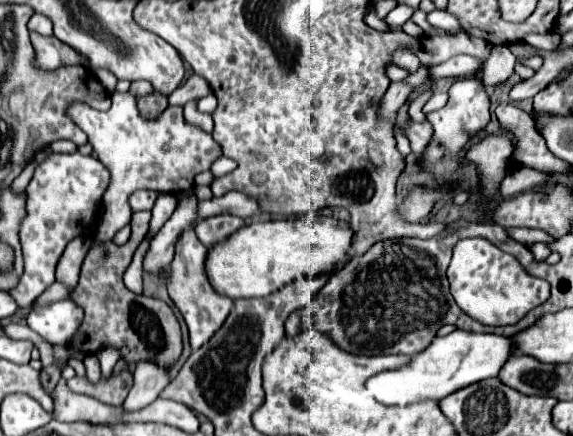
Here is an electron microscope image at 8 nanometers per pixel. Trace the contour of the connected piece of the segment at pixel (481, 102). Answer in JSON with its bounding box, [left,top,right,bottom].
[424,77,490,179]

